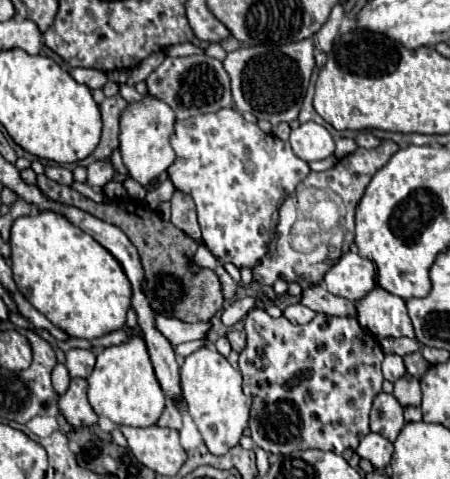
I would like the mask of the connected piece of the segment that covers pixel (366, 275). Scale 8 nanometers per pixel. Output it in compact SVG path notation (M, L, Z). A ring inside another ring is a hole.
M355 251L345 253L325 275L325 287L333 295L359 301L377 287L377 271L373 261L359 257Z

